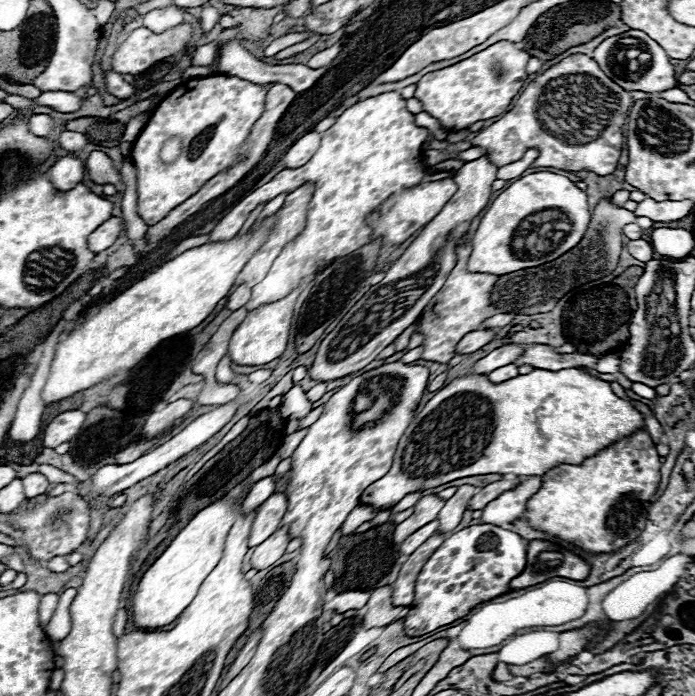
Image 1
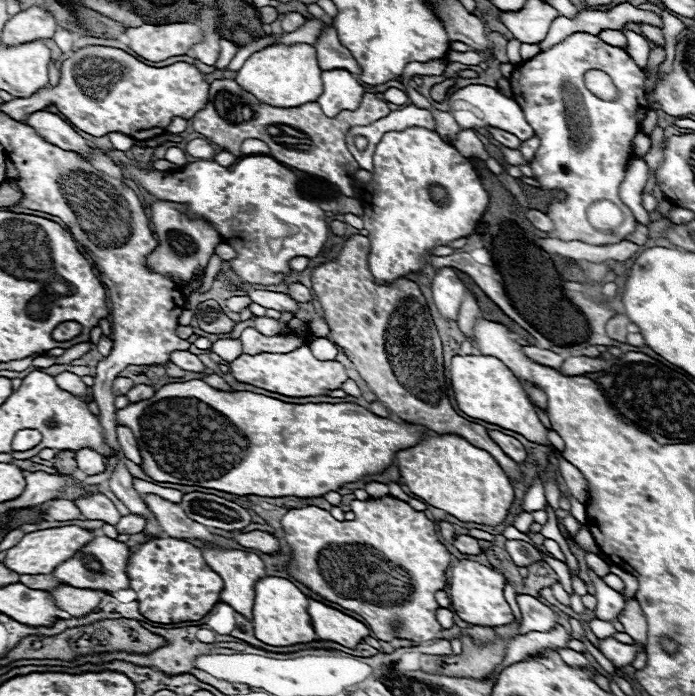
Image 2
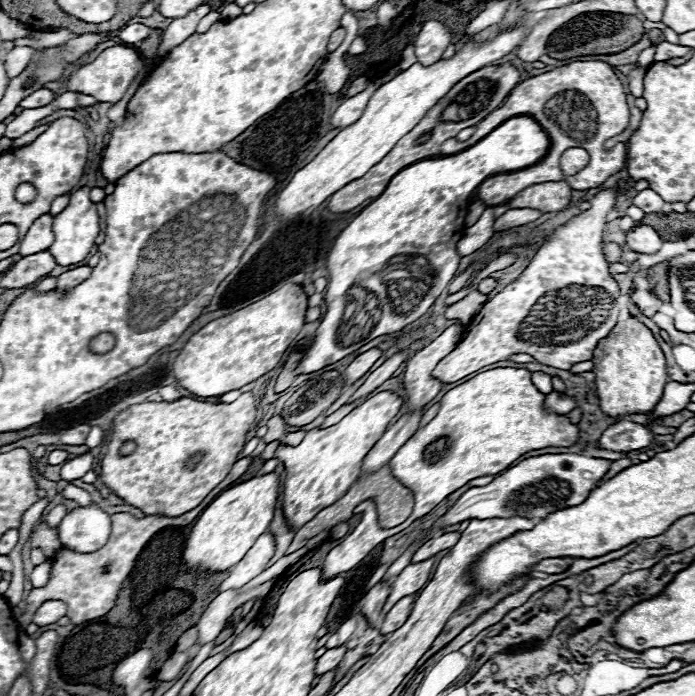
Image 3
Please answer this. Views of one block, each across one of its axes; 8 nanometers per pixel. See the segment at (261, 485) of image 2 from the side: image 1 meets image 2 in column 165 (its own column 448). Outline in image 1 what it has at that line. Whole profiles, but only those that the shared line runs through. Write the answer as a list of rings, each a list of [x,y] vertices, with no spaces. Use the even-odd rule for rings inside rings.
[[[564,368],[564,370],[532,370],[530,374],[520,374],[516,378],[510,378],[502,384],[492,384],[488,382],[486,376],[462,376],[462,378],[456,378],[452,384],[444,386],[420,412],[416,412],[414,420],[410,422],[410,426],[406,428],[406,432],[402,434],[400,442],[398,442],[398,450],[396,450],[396,456],[394,456],[394,464],[392,468],[380,478],[376,480],[374,484],[370,484],[362,498],[360,498],[360,504],[368,504],[368,506],[388,506],[388,504],[396,504],[400,502],[406,494],[410,492],[418,492],[418,490],[428,490],[428,488],[434,488],[434,486],[440,486],[440,484],[446,484],[446,482],[452,482],[452,480],[458,480],[458,478],[466,478],[466,476],[478,476],[478,474],[516,474],[516,476],[542,476],[544,472],[548,472],[550,468],[558,466],[558,464],[582,464],[586,458],[598,454],[600,450],[608,448],[610,444],[638,432],[644,428],[644,416],[636,410],[634,402],[630,400],[624,400],[624,398],[618,398],[610,384],[600,380],[600,378],[594,378],[594,376],[588,376],[576,368]]]

